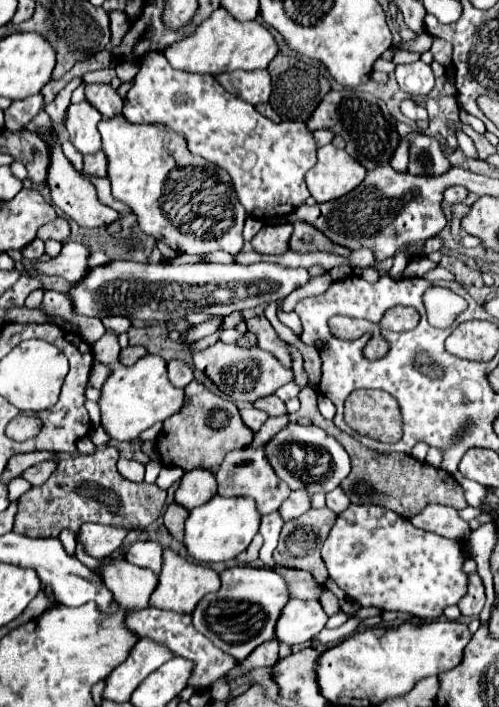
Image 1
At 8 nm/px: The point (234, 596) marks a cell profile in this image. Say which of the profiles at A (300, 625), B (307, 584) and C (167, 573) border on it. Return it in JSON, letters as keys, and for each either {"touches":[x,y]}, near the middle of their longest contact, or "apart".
{"A":{"touches":[279,617]},"B":{"touches":[285,580]},"C":{"touches":[209,592]}}

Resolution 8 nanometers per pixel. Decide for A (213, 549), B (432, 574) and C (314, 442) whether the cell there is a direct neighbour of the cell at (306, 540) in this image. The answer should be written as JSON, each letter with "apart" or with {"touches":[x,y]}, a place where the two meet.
{"A":"apart","B":{"touches":[322,546]},"C":{"touches":[331,510]}}

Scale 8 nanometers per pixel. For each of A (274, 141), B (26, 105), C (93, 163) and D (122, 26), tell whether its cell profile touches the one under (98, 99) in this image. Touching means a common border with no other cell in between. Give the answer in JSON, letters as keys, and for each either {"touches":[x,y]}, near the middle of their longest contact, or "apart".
{"A":{"touches":[122,106]},"B":"apart","C":"apart","D":"apart"}

